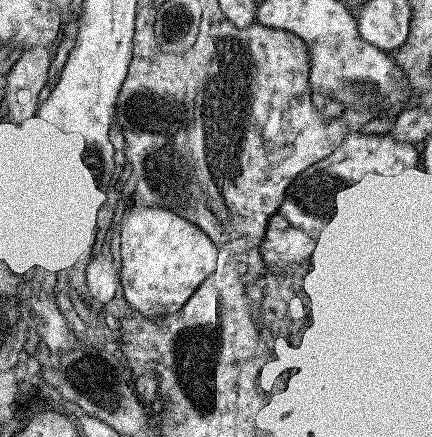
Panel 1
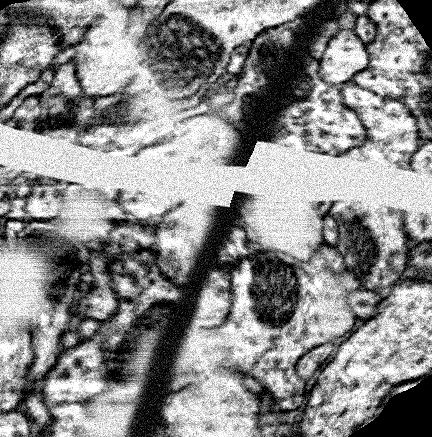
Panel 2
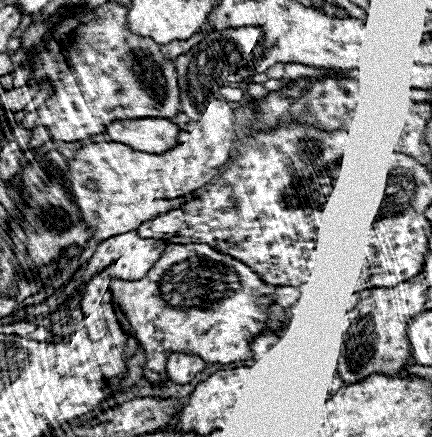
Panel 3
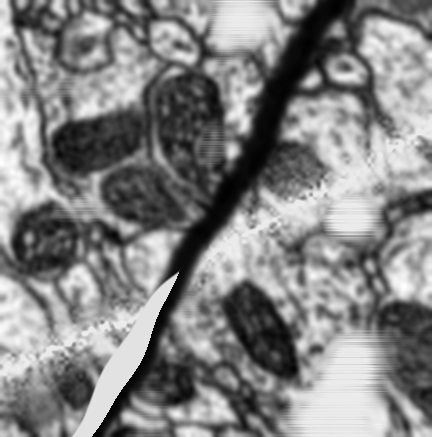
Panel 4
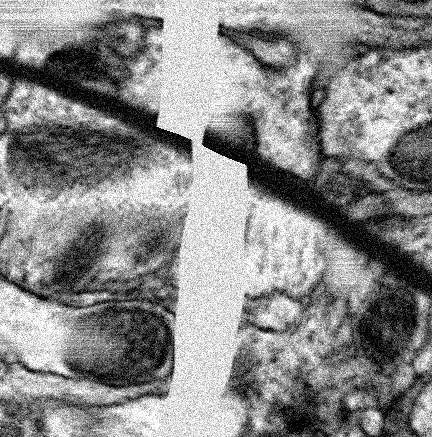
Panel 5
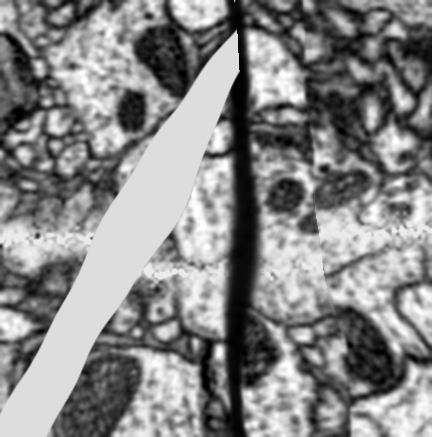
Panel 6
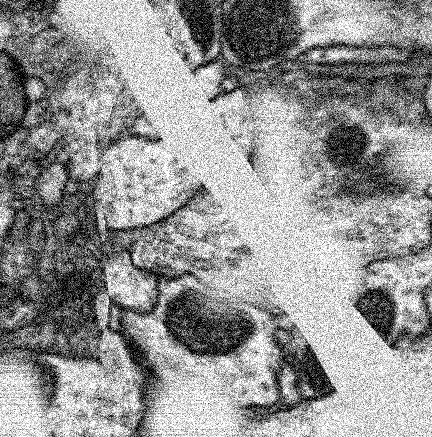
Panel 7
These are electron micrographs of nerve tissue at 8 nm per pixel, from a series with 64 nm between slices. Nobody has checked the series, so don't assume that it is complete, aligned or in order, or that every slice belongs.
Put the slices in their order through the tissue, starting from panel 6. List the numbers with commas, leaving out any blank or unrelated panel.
6, 7, 3, 5, 2, 1, 4

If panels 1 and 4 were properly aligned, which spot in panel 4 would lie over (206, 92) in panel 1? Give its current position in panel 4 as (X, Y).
(148, 102)

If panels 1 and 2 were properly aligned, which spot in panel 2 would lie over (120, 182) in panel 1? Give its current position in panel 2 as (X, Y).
(214, 91)

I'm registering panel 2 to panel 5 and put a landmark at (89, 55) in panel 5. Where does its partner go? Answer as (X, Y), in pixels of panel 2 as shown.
(360, 275)

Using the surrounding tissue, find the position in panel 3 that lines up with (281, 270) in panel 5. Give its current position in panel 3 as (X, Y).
(145, 168)

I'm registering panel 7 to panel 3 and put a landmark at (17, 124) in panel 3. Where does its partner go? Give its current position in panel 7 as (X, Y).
(55, 159)

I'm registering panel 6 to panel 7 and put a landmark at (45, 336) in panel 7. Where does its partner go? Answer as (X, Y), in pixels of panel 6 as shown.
(119, 333)

